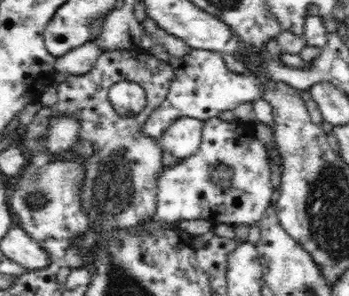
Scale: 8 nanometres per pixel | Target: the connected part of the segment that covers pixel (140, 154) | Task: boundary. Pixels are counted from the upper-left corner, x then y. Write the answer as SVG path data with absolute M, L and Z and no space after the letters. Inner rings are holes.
M139 48L132 50L105 50L96 65L84 75L70 75L58 85L58 100L50 107L43 106L32 122L21 132L20 138L32 160L47 160L38 147L38 138L47 127L48 117L54 113L70 113L80 119L82 132L79 140L92 140L99 150L88 159L88 176L82 188L82 207L89 220L96 219L104 229L129 227L155 218L155 176L161 171L163 151L156 139L139 134L139 126L164 102L174 71L169 62L159 60ZM118 82L138 84L145 90L146 108L134 116L120 116L111 105L109 89Z

